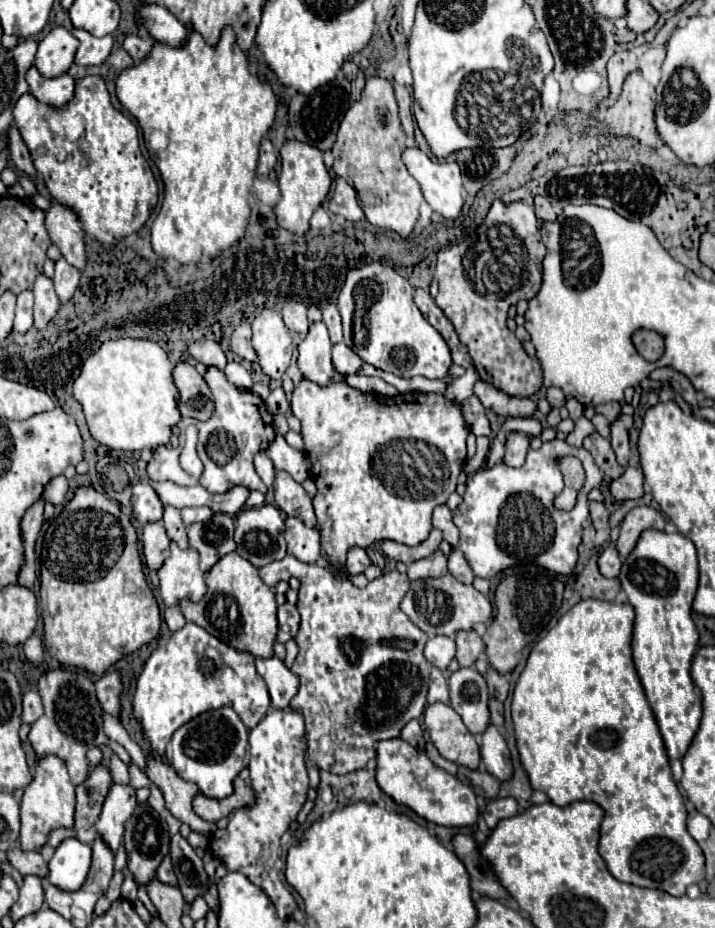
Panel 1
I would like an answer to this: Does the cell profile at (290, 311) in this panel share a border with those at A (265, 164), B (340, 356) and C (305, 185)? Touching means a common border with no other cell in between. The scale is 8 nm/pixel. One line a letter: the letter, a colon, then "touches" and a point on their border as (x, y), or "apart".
A: apart
B: apart
C: apart

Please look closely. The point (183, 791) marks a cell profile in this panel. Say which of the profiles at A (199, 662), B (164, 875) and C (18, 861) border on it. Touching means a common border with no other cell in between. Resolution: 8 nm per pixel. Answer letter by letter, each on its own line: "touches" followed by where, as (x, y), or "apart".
A: touches (159, 756)
B: apart
C: apart

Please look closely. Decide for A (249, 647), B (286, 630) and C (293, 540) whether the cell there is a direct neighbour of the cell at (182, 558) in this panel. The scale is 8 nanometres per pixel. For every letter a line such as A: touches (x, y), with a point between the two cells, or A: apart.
A: touches (201, 596)
B: apart
C: apart

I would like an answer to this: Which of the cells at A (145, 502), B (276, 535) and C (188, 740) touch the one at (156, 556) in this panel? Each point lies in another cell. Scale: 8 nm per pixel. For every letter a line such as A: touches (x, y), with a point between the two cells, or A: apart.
A: touches (151, 522)
B: apart
C: apart

